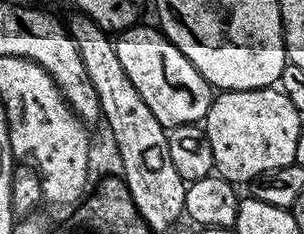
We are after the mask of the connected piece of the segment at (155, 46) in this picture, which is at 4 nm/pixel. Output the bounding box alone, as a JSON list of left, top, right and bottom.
[115,25,214,129]

